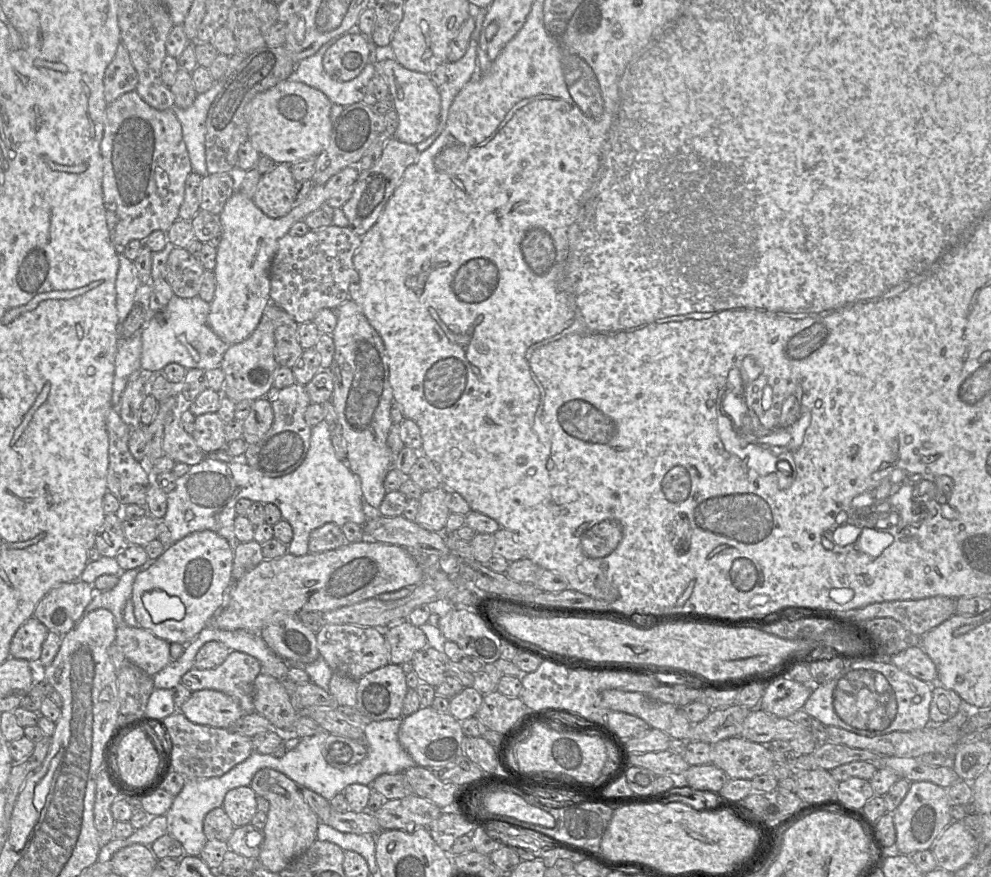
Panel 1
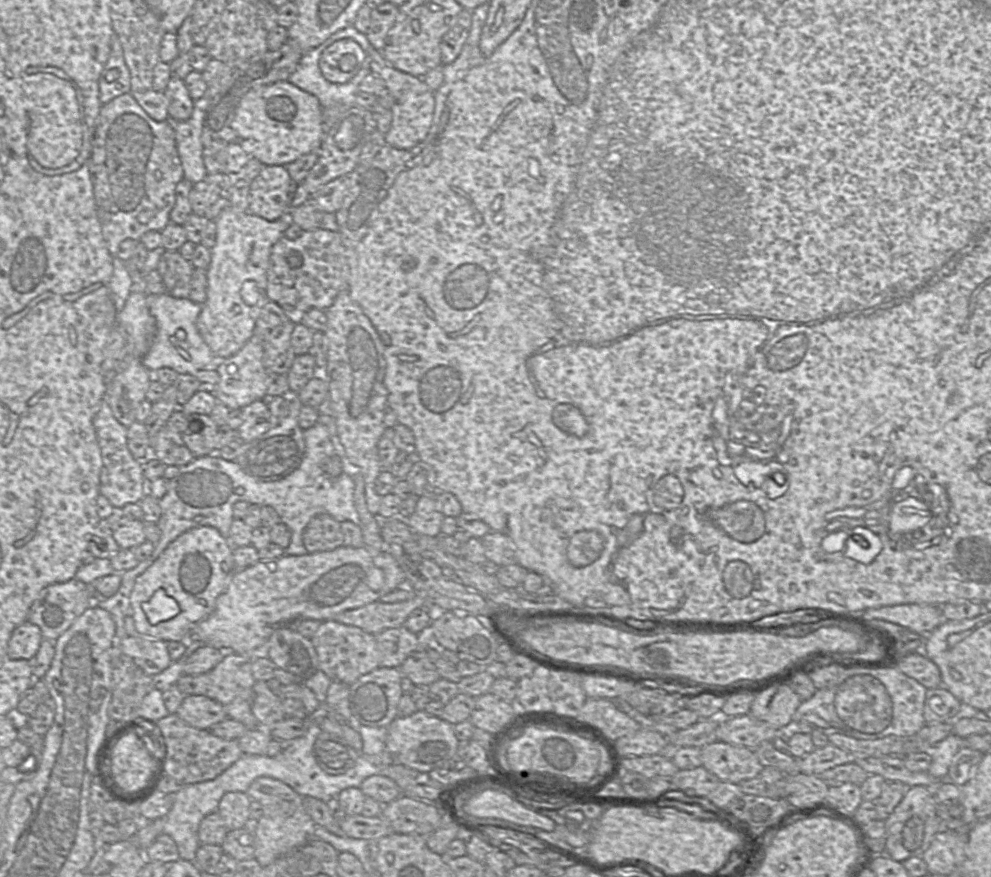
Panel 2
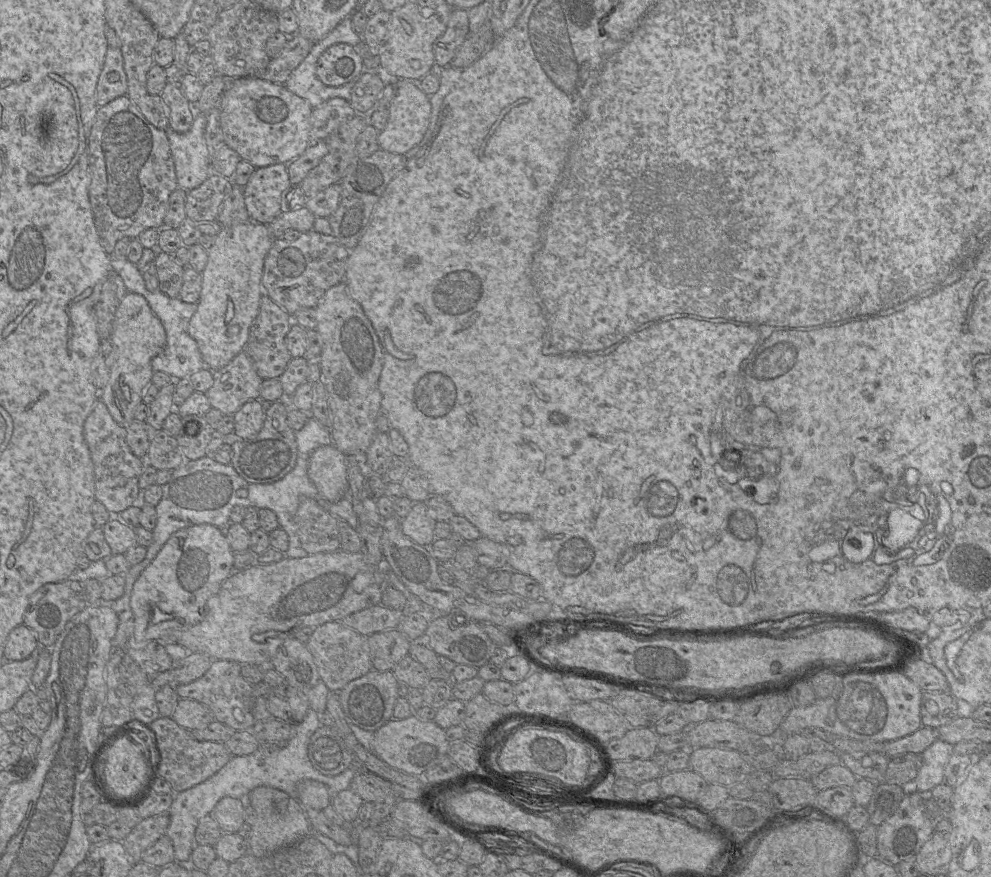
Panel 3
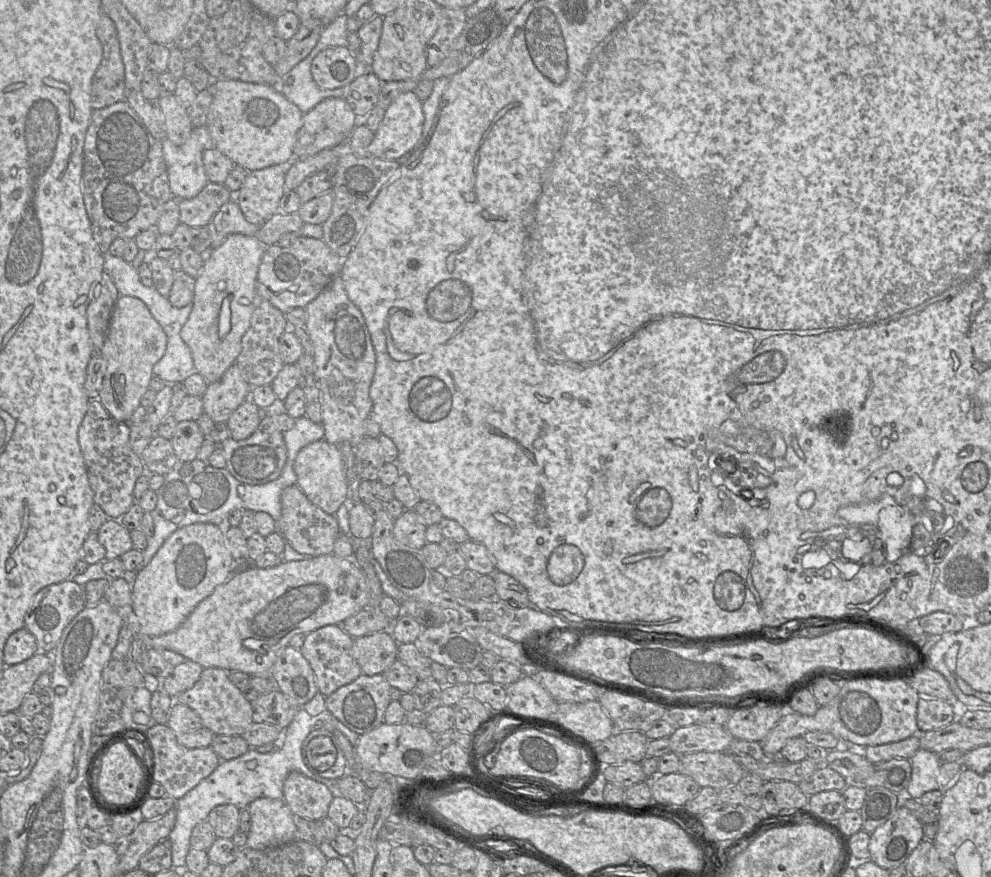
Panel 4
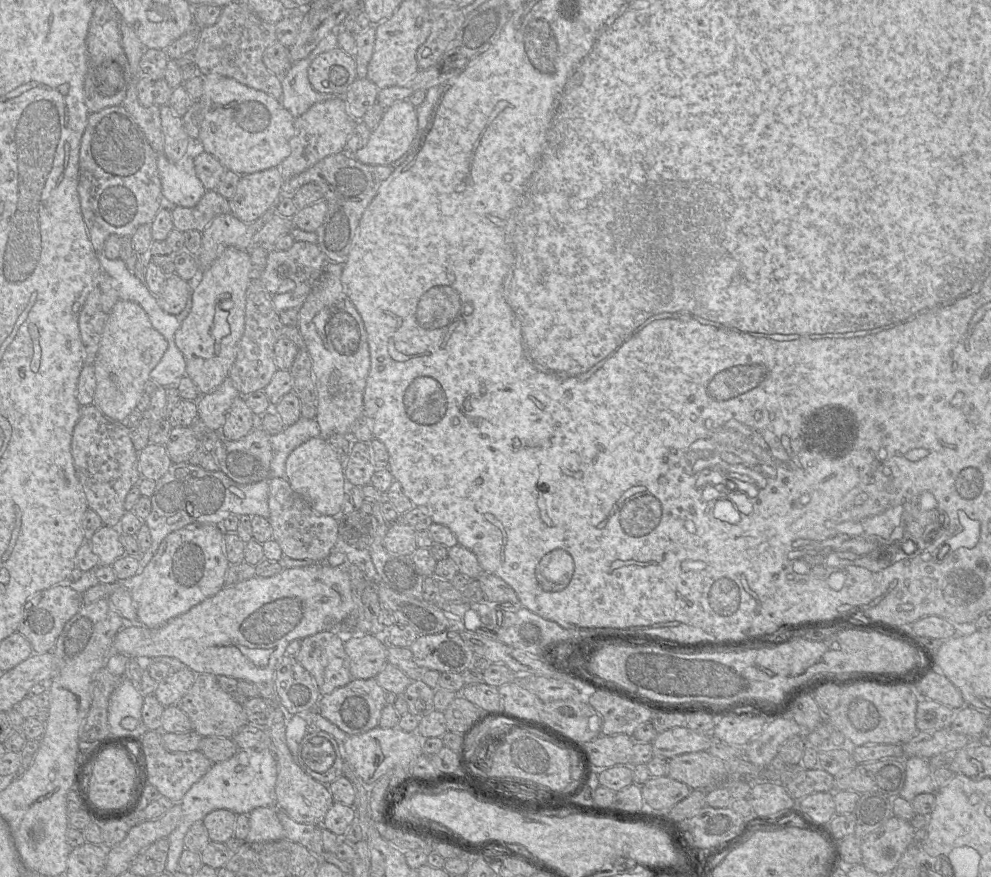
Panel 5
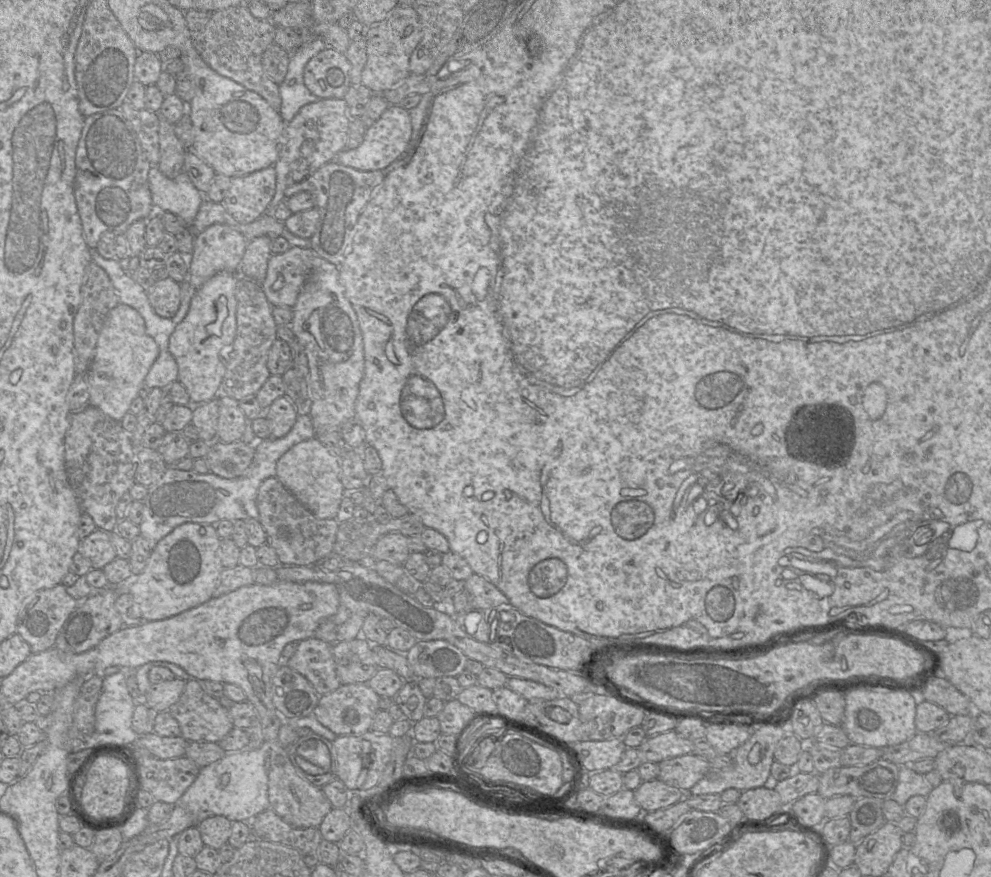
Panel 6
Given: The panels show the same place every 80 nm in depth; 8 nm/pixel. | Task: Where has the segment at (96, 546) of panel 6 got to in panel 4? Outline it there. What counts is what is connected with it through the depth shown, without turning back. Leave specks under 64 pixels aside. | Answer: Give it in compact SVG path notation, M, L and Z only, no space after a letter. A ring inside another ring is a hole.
M108 519L98 530L98 540L105 548L105 560L119 558L133 548L130 531L120 519Z

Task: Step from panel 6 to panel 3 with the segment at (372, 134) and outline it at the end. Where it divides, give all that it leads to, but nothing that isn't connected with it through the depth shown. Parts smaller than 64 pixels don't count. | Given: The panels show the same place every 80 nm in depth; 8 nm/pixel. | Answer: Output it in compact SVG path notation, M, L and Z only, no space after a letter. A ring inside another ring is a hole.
M397 80L396 93L389 106L387 125L378 135L380 149L396 154L405 154L410 149L422 143L428 136L430 115L430 96L421 90L418 81Z

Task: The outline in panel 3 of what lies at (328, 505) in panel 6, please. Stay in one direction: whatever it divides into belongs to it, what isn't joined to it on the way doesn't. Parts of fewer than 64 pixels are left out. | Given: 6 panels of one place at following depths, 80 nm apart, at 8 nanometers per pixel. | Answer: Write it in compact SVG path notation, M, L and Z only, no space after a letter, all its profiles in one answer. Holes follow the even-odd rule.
M334 444L315 449L309 458L308 476L322 498L338 502L349 488L346 455Z

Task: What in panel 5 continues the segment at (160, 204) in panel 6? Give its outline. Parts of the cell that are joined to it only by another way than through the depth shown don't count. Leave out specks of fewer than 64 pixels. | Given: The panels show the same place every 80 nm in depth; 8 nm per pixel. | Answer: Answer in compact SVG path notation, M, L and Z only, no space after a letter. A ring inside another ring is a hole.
M159 153L158 169L165 202L172 207L194 207L206 192L196 175L194 157L189 154L172 163Z

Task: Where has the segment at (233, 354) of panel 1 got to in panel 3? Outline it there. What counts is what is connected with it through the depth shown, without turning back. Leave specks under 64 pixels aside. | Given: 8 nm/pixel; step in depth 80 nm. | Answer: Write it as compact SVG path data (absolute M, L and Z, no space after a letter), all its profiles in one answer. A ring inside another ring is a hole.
M242 351L228 365L214 371L214 383L205 394L212 408L224 416L233 415L248 401L259 399L262 382L252 360Z

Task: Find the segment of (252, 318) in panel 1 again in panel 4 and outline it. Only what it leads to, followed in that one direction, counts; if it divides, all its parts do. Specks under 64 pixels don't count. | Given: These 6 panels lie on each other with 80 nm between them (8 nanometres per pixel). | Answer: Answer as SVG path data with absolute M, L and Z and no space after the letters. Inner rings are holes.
M231 234L225 239L225 241L219 247L211 249L205 255L205 264L204 264L200 274L196 278L196 285L195 285L194 299L193 299L193 309L192 309L192 312L191 312L187 322L184 324L184 326L181 330L181 338L186 343L186 345L190 348L190 351L192 353L193 362L194 362L195 371L198 374L200 374L206 380L206 382L208 384L217 382L223 376L223 374L234 363L236 363L236 360L242 351L242 338L250 327L250 321L251 321L253 308L254 308L256 283L258 282L258 270L259 270L259 266L262 261L262 257L263 257L267 247L268 246L266 246L264 243L262 243L257 238L256 235L247 236L247 235L243 235L243 234Z

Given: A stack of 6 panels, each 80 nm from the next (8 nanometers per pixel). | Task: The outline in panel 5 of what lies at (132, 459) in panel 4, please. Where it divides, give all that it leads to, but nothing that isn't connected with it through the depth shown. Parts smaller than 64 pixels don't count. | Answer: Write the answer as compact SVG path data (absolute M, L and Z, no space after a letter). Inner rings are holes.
M95 404L81 407L73 430L71 452L88 507L100 516L104 525L118 527L126 512L126 495L142 479L130 429L121 422L107 418Z

